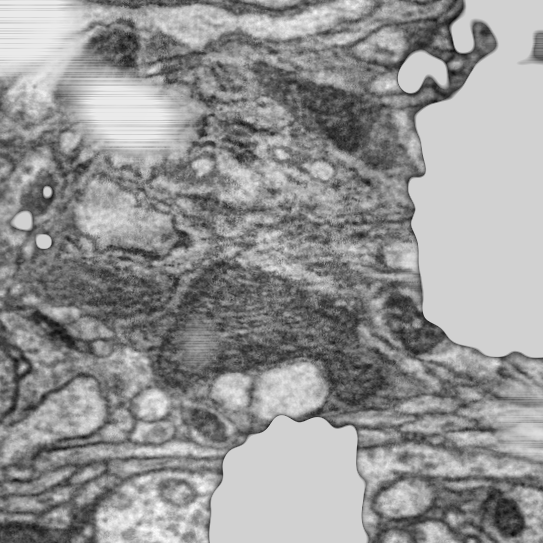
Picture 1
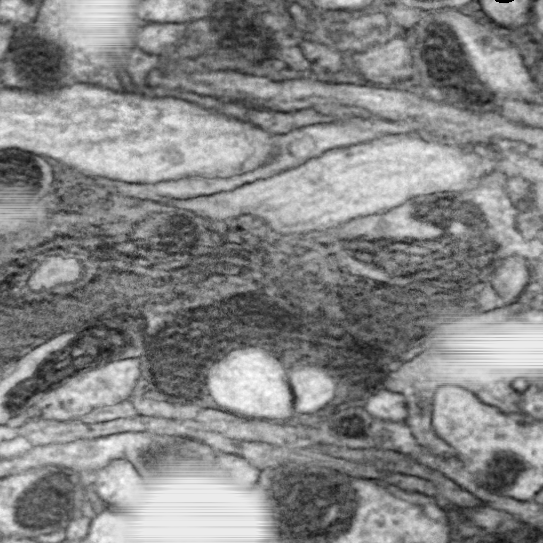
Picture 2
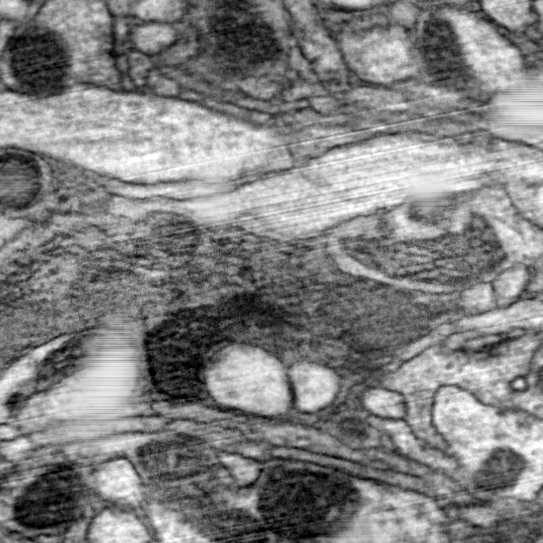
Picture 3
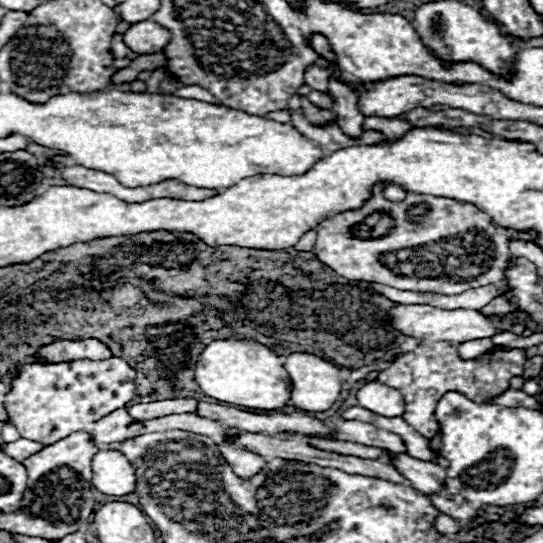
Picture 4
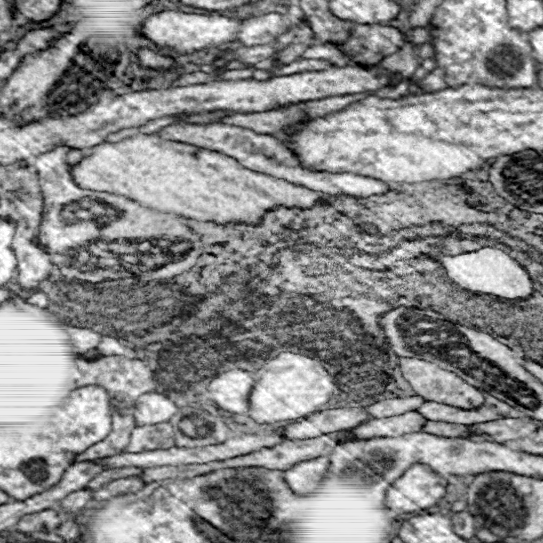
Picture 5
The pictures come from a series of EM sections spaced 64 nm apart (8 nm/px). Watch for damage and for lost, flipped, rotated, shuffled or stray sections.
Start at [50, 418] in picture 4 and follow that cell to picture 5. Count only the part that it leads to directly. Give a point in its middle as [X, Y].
[433, 383]

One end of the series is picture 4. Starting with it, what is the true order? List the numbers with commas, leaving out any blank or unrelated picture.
4, 3, 2, 5, 1

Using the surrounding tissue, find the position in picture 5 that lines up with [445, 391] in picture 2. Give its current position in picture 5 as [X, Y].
[97, 391]

